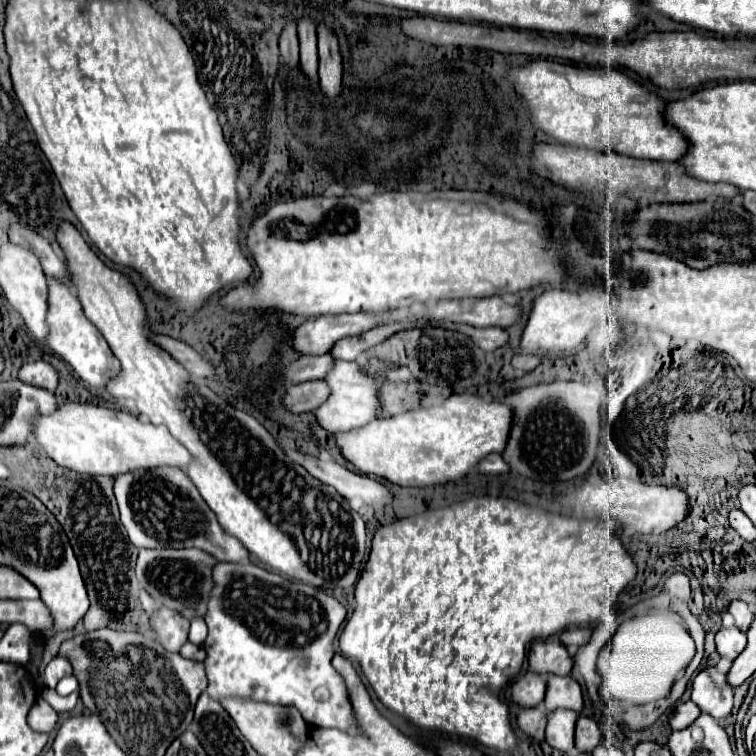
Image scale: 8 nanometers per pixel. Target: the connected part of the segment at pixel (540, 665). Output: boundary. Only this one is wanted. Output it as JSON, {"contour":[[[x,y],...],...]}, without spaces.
{"contour":[[[537,640],[529,650],[529,672],[545,676],[559,674],[567,676],[573,668],[565,646],[559,640]]]}

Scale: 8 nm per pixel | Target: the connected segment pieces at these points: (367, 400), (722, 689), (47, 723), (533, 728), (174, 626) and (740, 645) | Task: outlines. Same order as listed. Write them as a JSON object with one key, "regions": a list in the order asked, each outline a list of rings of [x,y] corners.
{"regions":[[[[335,360],[335,366],[331,368],[331,374],[325,378],[331,394],[323,406],[317,408],[315,418],[321,428],[327,432],[347,432],[351,428],[359,428],[371,420],[375,420],[381,412],[381,400],[379,400],[379,388],[377,382],[363,372],[363,368],[357,362],[343,362]]],[[[705,668],[693,680],[691,700],[703,714],[721,720],[733,708],[733,688],[727,684],[727,676],[717,672],[717,668]]],[[[37,700],[29,712],[27,722],[37,732],[51,732],[57,724],[57,712],[53,708],[49,708],[49,704],[45,700]]],[[[529,708],[529,710],[519,710],[517,714],[517,724],[519,728],[535,738],[535,740],[543,740],[545,738],[545,724],[547,724],[547,716],[545,712],[541,712],[539,708]]],[[[161,606],[159,612],[151,618],[151,628],[157,634],[157,640],[169,652],[179,652],[179,648],[187,642],[189,620],[183,618],[179,612]]],[[[721,628],[715,634],[715,644],[717,644],[717,652],[721,658],[727,660],[735,660],[747,646],[747,636],[739,630],[739,628]]]]}

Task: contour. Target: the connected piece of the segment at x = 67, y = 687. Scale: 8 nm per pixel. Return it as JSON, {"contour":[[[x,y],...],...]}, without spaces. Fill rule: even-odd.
{"contour":[[[65,676],[59,684],[57,684],[57,692],[61,694],[61,696],[67,696],[67,694],[71,694],[71,692],[75,692],[77,690],[77,680],[73,678],[73,676]]]}

